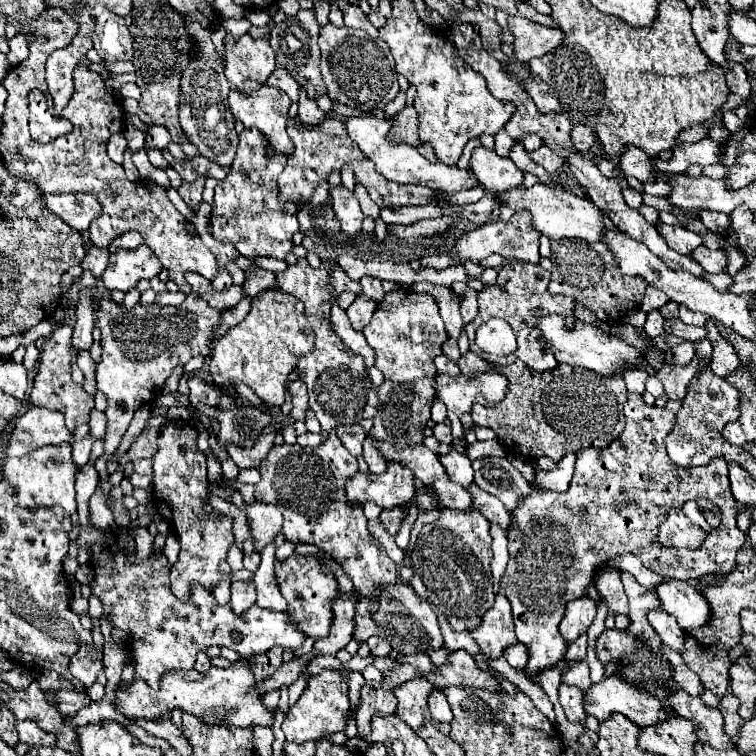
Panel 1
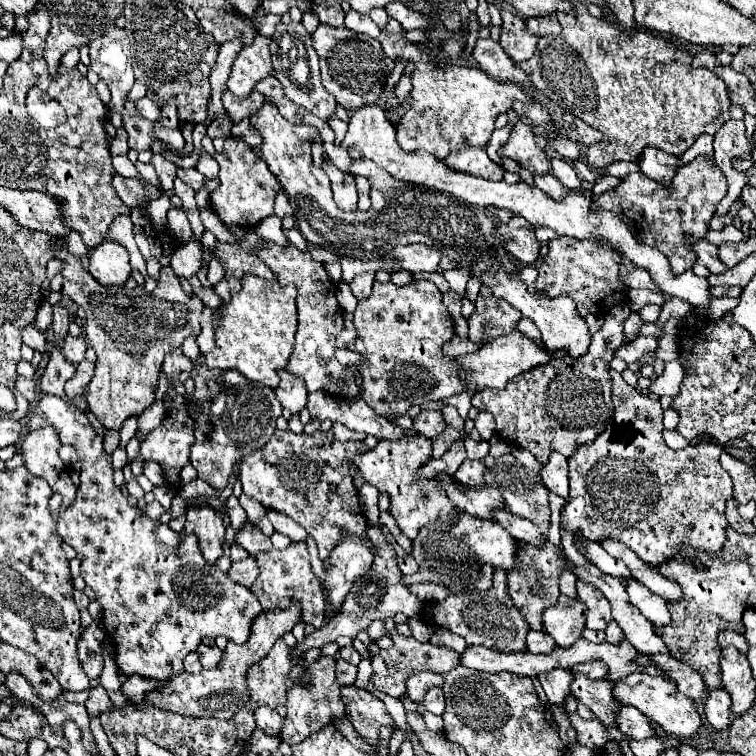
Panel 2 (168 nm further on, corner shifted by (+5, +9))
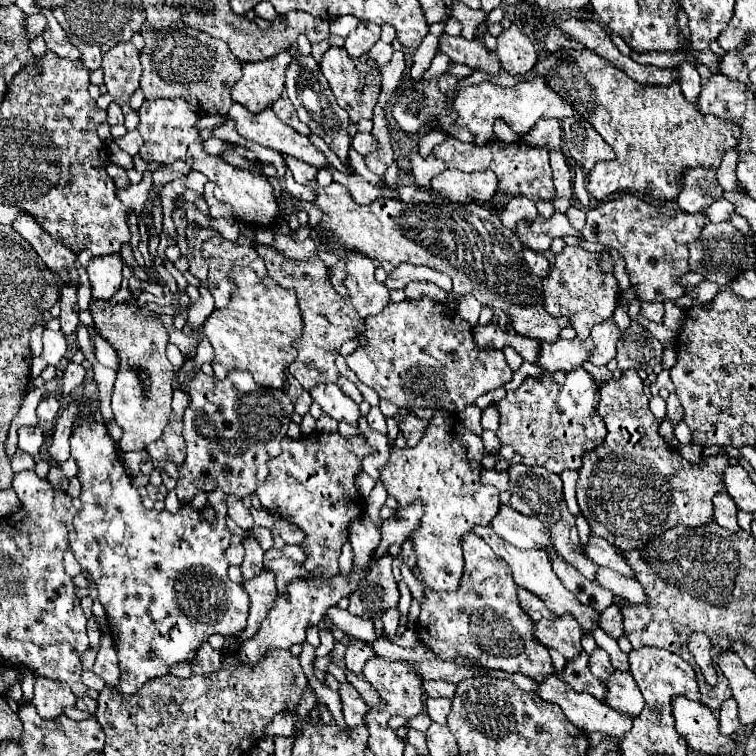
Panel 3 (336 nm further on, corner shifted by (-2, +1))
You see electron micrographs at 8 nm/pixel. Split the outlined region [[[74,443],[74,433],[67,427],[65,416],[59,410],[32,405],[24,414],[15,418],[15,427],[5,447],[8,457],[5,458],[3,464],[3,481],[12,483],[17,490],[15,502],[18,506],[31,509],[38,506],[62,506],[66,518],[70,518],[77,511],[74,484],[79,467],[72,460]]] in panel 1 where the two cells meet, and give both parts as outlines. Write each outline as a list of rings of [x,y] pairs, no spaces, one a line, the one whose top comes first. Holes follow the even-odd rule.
[[[32,405],[15,418],[15,427],[5,450],[8,457],[20,457],[41,446],[63,443],[75,443],[74,433],[67,427],[64,414],[59,410]]]
[[[65,443],[41,446],[20,457],[6,457],[3,464],[3,481],[12,483],[17,490],[15,502],[22,508],[62,506],[66,518],[77,511],[75,479],[79,467],[72,460],[72,445]]]

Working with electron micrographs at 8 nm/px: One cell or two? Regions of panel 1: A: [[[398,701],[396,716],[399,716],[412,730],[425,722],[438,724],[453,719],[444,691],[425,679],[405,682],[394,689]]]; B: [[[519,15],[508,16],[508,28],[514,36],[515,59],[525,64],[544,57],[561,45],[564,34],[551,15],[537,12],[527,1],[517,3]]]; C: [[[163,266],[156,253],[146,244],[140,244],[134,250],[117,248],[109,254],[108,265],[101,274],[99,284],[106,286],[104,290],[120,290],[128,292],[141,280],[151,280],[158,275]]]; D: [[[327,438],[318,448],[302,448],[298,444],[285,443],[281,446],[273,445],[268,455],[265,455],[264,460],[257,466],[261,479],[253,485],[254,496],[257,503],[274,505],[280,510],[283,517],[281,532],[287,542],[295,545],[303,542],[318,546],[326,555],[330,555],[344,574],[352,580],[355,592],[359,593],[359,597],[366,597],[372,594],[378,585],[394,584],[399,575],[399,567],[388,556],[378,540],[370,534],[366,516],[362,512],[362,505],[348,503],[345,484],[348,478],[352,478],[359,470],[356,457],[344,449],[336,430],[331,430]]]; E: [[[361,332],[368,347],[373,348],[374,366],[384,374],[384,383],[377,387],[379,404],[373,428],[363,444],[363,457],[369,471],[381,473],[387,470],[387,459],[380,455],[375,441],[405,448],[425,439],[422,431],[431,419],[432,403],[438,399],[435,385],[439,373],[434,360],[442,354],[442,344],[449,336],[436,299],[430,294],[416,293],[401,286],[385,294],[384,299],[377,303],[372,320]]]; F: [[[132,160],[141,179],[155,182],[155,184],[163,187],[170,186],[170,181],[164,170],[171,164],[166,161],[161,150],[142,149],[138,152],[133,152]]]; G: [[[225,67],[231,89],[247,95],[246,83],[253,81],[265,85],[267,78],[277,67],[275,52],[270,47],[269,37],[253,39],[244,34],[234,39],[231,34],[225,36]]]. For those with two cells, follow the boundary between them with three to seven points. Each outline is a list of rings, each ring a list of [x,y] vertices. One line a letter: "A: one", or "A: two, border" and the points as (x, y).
A: two, border (437, 688), (427, 698), (431, 720)
B: two, border (519, 15), (523, 15), (531, 21), (547, 27), (558, 29)
C: one
D: one
E: one
F: two, border (146, 149), (145, 152), (149, 161), (155, 167), (163, 170)
G: one

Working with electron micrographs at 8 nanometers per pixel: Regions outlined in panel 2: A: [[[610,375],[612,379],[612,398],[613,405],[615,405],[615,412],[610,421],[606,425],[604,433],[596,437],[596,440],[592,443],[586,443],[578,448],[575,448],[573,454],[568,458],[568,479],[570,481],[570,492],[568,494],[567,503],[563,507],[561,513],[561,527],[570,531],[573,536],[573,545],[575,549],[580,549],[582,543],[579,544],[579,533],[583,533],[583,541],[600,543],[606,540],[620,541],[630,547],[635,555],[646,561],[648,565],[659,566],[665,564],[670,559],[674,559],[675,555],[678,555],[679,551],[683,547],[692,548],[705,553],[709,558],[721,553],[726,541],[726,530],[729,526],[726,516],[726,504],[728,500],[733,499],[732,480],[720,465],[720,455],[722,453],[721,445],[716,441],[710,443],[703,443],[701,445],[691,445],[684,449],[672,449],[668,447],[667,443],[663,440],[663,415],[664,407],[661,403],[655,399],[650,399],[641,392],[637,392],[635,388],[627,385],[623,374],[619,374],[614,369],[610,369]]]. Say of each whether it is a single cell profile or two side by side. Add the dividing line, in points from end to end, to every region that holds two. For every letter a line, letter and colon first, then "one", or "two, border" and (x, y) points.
A: one

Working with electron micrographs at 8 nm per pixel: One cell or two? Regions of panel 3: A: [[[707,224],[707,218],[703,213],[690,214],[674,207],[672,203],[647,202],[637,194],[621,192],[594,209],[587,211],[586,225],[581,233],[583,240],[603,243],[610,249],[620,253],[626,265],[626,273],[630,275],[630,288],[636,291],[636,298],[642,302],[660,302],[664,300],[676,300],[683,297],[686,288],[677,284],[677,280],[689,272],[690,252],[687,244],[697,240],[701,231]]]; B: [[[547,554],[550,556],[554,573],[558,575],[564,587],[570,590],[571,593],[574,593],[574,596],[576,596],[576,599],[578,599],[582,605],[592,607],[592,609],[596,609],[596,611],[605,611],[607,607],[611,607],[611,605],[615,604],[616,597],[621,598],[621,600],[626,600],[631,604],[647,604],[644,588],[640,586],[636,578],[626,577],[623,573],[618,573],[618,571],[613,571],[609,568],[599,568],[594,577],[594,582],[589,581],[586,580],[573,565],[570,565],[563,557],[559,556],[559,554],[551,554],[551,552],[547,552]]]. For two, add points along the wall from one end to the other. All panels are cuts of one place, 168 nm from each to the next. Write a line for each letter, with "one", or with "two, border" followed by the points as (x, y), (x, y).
A: one
B: two, border (594, 582), (607, 588), (615, 597)

